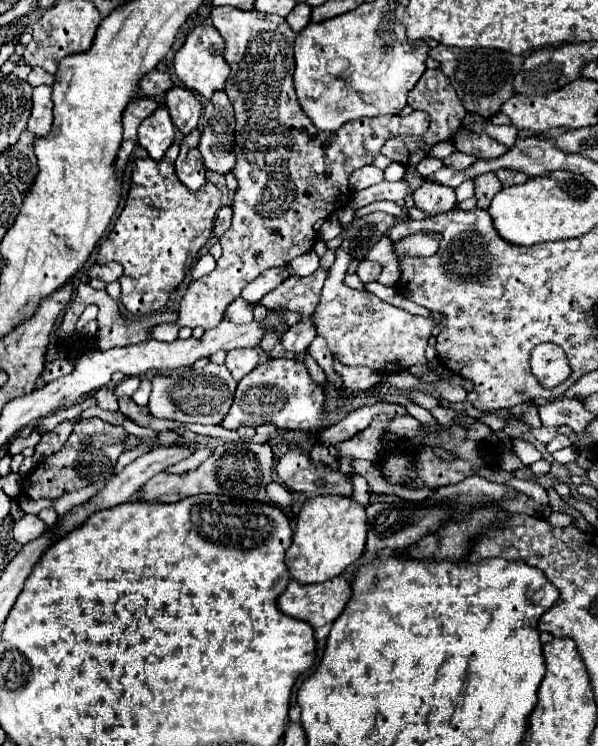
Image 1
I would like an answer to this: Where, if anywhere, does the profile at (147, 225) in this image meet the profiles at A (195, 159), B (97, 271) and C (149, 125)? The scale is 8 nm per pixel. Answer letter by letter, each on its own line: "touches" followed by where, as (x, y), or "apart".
A: touches (181, 181)
B: touches (115, 262)
C: touches (149, 154)

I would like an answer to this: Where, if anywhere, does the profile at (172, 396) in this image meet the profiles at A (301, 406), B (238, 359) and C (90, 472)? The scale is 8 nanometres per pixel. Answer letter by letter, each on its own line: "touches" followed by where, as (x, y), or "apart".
A: touches (230, 404)
B: touches (231, 373)
C: apart

